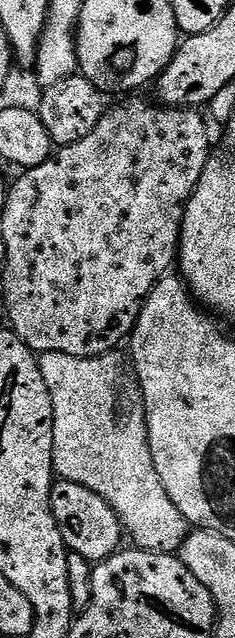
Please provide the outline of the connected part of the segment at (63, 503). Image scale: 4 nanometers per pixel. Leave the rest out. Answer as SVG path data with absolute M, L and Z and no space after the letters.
M56 480L53 481L48 503L58 524L58 532L62 532L62 540L71 553L95 564L106 561L111 554L121 549L120 537L125 537L125 529L114 508L106 500L102 500L98 492L90 492L90 488L82 488L82 484Z

